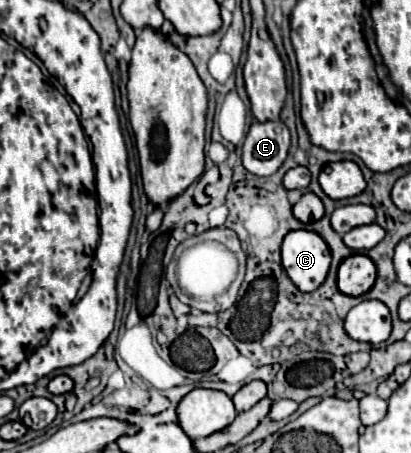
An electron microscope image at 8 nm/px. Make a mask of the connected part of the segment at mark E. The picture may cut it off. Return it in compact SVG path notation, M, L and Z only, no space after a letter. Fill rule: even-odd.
M253 122L243 142L243 166L255 176L275 174L287 158L291 136L287 126L277 122Z

